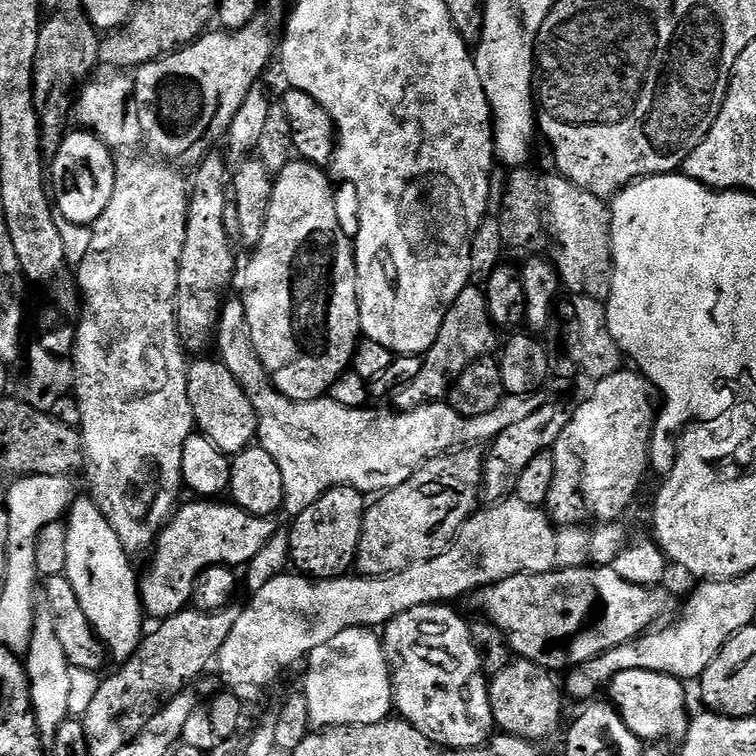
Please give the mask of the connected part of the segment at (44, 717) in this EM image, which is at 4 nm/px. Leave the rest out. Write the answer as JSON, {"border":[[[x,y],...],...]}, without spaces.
{"border":[[[40,592],[35,595],[34,601],[35,623],[32,626],[31,642],[24,654],[24,665],[36,732],[40,736],[41,745],[50,748],[59,726],[64,720],[69,719],[69,694],[74,682],[70,676],[72,670],[69,662],[65,658],[62,646],[59,645],[58,636],[54,633],[53,614],[48,599]]]}

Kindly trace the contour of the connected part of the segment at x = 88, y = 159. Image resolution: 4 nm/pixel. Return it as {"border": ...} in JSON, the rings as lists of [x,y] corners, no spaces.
{"border":[[[87,130],[69,131],[50,160],[48,174],[55,211],[67,225],[94,224],[110,204],[116,177],[116,160],[100,139]]]}

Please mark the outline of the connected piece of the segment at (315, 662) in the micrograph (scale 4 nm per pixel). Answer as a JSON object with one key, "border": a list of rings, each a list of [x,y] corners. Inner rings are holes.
{"border":[[[373,629],[342,630],[342,634],[314,649],[306,657],[307,664],[302,695],[306,700],[308,722],[313,729],[377,724],[389,719],[394,708],[392,679],[381,637]]]}

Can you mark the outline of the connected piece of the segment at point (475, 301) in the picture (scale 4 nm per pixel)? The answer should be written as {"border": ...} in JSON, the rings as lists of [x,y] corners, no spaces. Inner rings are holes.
{"border":[[[480,290],[471,292],[452,304],[446,318],[442,318],[442,330],[438,330],[438,338],[434,338],[434,346],[430,346],[430,350],[424,353],[417,377],[395,393],[394,401],[396,400],[397,409],[407,410],[418,408],[423,404],[443,401],[448,395],[452,382],[460,377],[462,370],[466,370],[478,360],[491,357],[497,351],[498,332],[492,321],[488,319],[484,293]]]}

